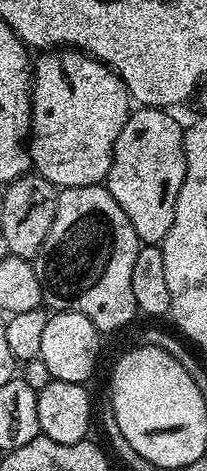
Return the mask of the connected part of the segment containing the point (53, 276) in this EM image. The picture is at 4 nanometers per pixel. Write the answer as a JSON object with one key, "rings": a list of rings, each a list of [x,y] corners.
{"rings":[[[104,185],[62,189],[57,196],[51,232],[47,232],[41,253],[33,262],[41,285],[42,303],[53,312],[70,310],[87,316],[87,320],[91,320],[91,324],[95,324],[95,328],[105,336],[112,330],[123,329],[139,314],[135,292],[131,292],[131,271],[135,269],[135,256],[141,251],[142,245],[135,228],[131,228],[131,220],[127,220],[127,212],[115,204],[115,196],[111,196]]]}

